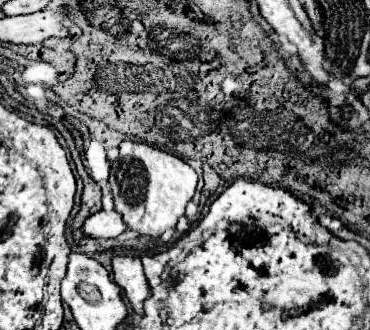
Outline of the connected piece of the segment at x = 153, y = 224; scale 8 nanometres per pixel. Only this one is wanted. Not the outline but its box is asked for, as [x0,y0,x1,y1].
[109,139,197,237]

